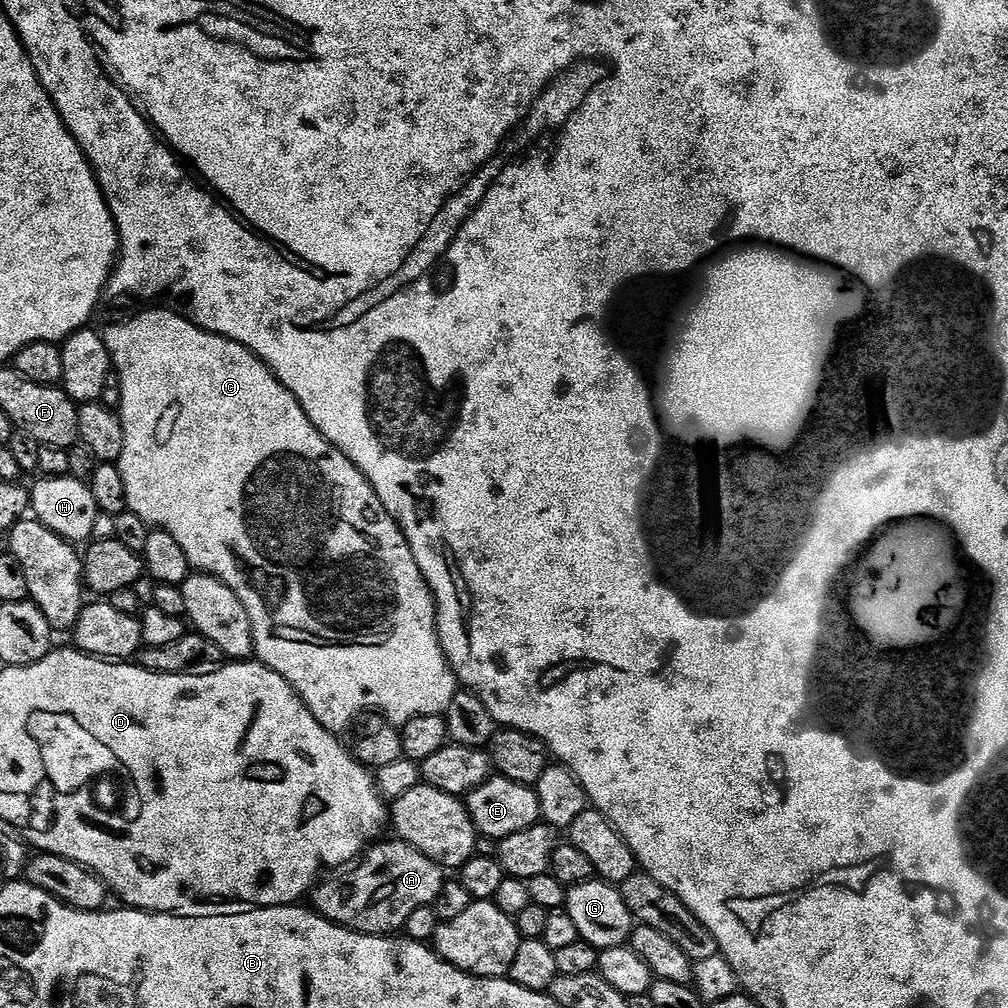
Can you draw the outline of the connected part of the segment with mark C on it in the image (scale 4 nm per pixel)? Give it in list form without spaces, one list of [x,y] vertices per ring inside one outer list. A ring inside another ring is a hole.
[[[159,306],[137,311],[129,316],[127,320],[109,323],[107,327],[108,329],[103,329],[102,335],[106,342],[106,350],[112,355],[112,367],[115,375],[120,378],[118,393],[120,408],[118,407],[118,415],[122,422],[124,441],[122,442],[122,454],[118,461],[118,467],[122,474],[122,482],[126,482],[128,511],[138,514],[138,518],[142,518],[142,522],[148,525],[149,529],[170,534],[170,538],[174,538],[174,542],[178,542],[178,546],[182,546],[182,554],[186,554],[189,565],[195,571],[205,572],[207,576],[216,576],[230,590],[234,590],[234,594],[238,594],[238,602],[242,602],[242,606],[246,606],[246,614],[250,614],[250,626],[252,627],[254,646],[256,647],[255,655],[258,657],[259,663],[265,664],[270,670],[274,670],[278,674],[282,674],[282,678],[286,678],[288,685],[300,695],[300,701],[307,706],[310,714],[314,714],[316,721],[327,732],[343,733],[342,730],[348,723],[349,727],[357,717],[369,710],[379,714],[393,726],[403,726],[410,718],[422,714],[444,713],[458,690],[458,681],[456,675],[452,673],[452,667],[448,665],[448,660],[440,646],[440,636],[436,632],[436,600],[432,596],[432,591],[428,589],[428,583],[425,582],[423,574],[418,570],[418,562],[414,562],[414,554],[410,550],[404,532],[400,529],[396,519],[386,510],[386,506],[382,506],[374,486],[370,486],[370,482],[362,474],[362,470],[358,470],[358,466],[354,466],[354,462],[350,462],[350,458],[346,458],[346,454],[339,452],[329,440],[322,438],[322,434],[314,426],[314,422],[310,422],[310,418],[306,418],[306,414],[302,410],[302,406],[294,398],[294,394],[290,394],[290,390],[286,390],[286,386],[279,384],[272,371],[253,352],[246,350],[246,346],[222,338],[218,334],[210,334],[198,327],[197,324],[191,324],[188,319],[178,315],[177,312],[169,312],[167,308]]]

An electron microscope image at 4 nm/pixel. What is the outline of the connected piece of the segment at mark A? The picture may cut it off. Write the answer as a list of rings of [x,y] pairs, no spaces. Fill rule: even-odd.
[[[391,839],[373,843],[355,866],[333,875],[333,880],[325,879],[311,893],[311,907],[343,928],[367,936],[390,936],[403,929],[406,918],[418,906],[435,905],[438,890],[442,890],[446,879],[445,869],[406,841]]]

